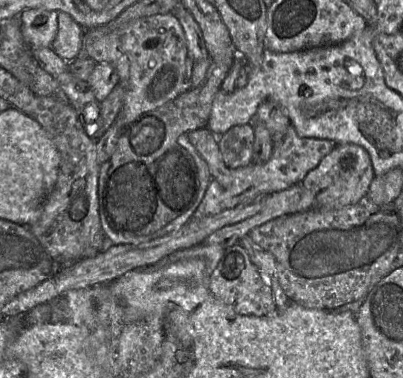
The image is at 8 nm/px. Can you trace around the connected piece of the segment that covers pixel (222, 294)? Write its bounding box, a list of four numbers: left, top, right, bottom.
[209,244,278,317]

